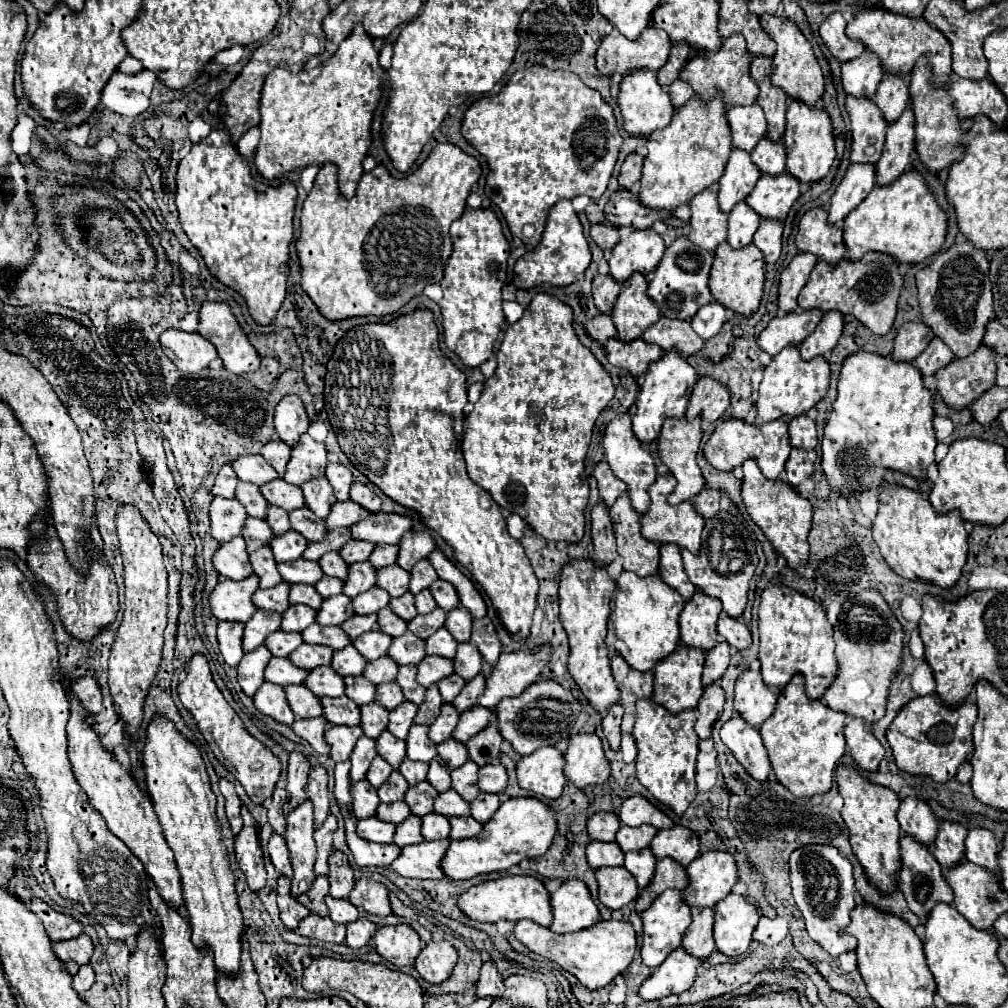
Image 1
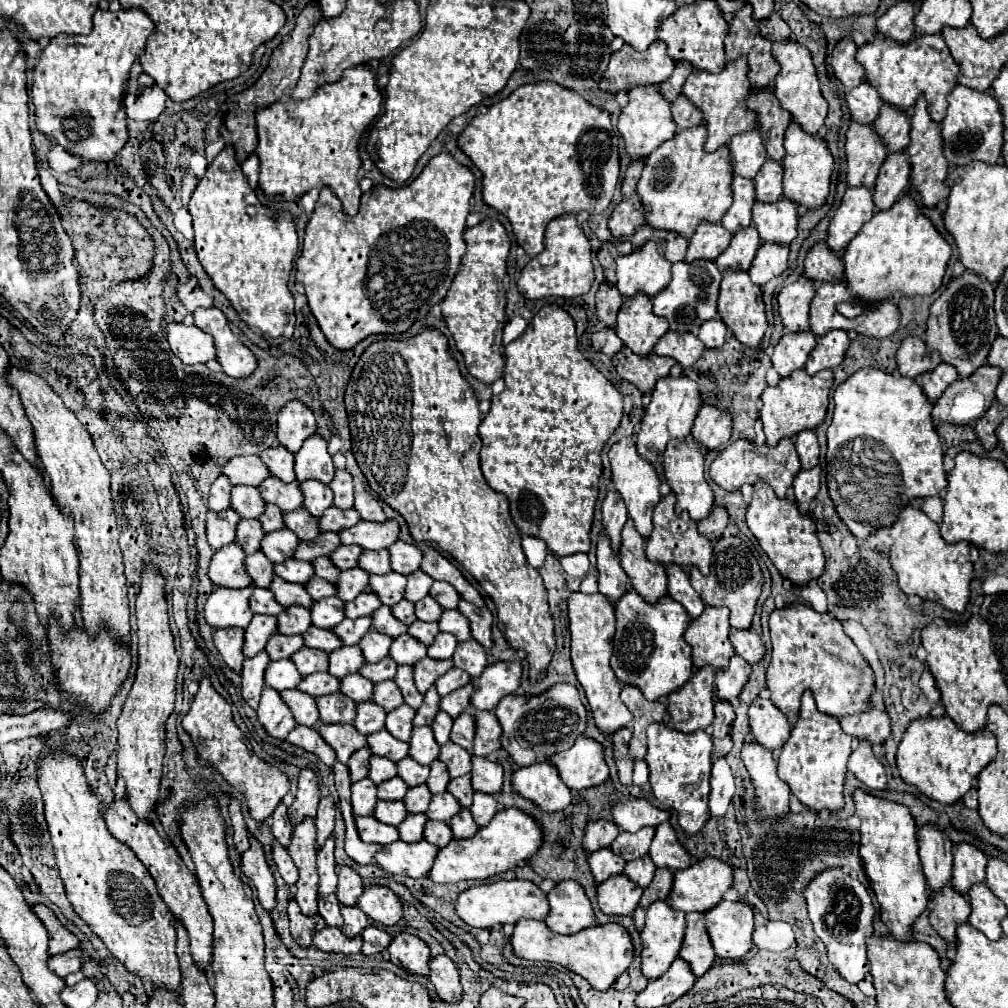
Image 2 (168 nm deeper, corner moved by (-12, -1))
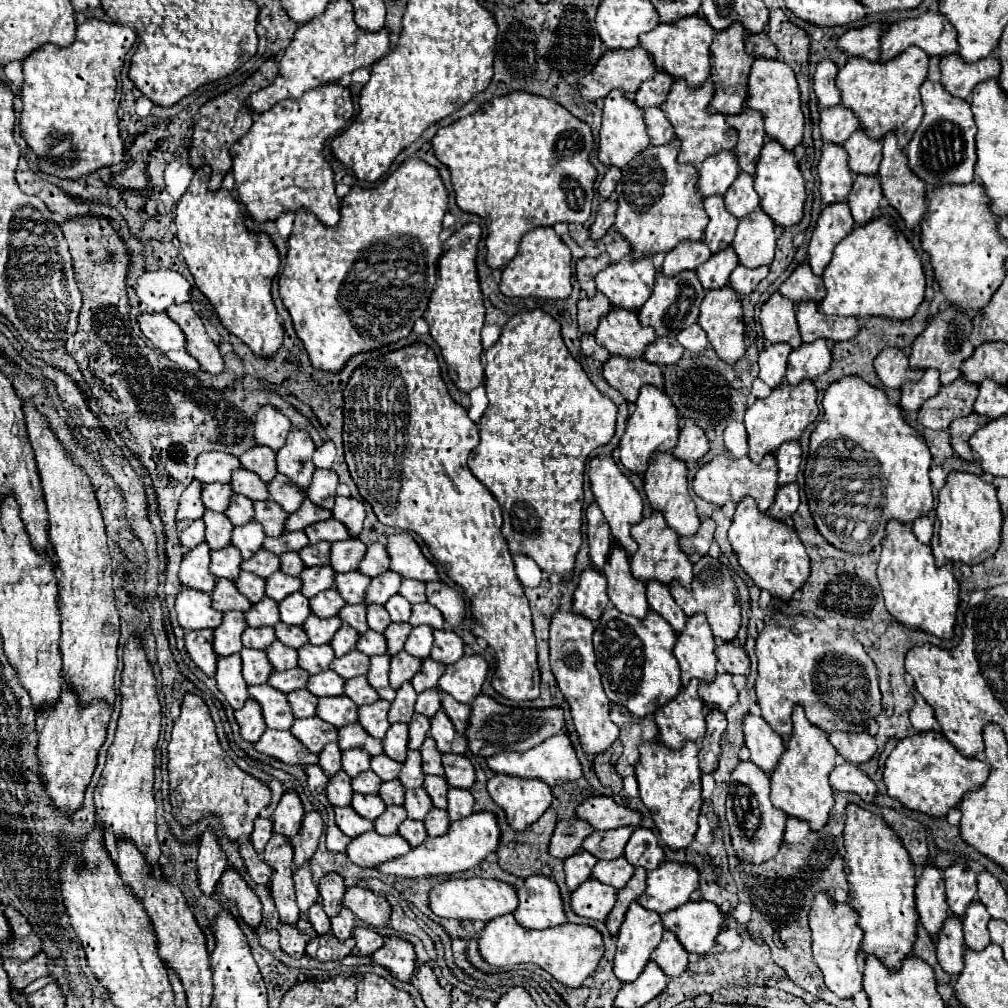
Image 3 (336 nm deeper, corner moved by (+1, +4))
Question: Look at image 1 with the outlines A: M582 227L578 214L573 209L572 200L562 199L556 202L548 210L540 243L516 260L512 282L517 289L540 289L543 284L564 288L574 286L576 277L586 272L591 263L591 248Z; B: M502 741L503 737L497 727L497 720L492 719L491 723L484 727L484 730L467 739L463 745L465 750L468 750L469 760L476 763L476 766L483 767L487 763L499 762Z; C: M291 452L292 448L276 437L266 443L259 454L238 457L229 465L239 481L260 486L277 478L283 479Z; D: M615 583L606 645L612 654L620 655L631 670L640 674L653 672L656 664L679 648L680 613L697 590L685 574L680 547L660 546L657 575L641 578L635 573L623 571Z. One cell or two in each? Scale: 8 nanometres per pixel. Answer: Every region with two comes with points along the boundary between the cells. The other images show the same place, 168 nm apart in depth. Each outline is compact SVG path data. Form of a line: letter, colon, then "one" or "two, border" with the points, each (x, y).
A: one
B: one
C: two, border (259, 454), (275, 471), (277, 477)
D: two, border (658, 574), (662, 581), (674, 589), (686, 601)

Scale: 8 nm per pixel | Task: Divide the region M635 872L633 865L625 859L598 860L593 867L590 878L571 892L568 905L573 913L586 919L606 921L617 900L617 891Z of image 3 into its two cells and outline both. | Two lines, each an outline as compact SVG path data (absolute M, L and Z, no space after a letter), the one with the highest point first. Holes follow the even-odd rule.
M618 857L611 861L598 860L590 878L619 890L625 887L627 881L633 876L633 872L635 872L633 865L625 857Z
M589 878L571 892L571 902L568 907L580 917L606 921L615 906L617 891L611 886Z

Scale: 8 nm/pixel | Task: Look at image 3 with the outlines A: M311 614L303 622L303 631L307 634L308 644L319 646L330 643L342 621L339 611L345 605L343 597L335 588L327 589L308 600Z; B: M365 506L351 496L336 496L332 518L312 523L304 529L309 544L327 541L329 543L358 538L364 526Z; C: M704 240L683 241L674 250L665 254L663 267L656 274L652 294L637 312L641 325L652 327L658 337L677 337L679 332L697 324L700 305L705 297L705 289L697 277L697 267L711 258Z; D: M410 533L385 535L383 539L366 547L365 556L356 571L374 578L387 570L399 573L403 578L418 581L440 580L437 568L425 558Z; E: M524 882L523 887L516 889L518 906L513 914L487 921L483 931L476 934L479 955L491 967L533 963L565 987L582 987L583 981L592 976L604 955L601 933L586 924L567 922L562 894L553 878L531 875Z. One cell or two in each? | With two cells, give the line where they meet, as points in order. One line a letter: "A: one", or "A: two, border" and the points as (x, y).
A: two, border (312, 614), (319, 618), (337, 616)
B: two, border (332, 518), (336, 518), (342, 524), (350, 537)
C: two, border (695, 270), (682, 270), (671, 276), (659, 273)
D: two, border (382, 539), (389, 560), (389, 569)
E: two, border (512, 914), (526, 928), (546, 928), (566, 922)

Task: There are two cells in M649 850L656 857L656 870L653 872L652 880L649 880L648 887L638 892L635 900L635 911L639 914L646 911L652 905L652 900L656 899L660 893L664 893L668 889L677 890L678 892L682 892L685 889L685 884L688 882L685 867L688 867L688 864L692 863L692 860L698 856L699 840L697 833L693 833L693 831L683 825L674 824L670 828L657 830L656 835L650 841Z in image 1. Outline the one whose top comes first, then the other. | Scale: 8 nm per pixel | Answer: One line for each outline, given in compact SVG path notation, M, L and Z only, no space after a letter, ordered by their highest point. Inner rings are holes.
M683 825L657 830L649 844L656 860L674 859L681 867L688 867L699 854L697 833L693 833Z
M674 859L657 860L656 870L653 872L652 880L649 880L648 887L638 892L635 911L642 914L652 905L652 900L668 889L682 892L687 882L688 876L685 874L685 867L679 866Z

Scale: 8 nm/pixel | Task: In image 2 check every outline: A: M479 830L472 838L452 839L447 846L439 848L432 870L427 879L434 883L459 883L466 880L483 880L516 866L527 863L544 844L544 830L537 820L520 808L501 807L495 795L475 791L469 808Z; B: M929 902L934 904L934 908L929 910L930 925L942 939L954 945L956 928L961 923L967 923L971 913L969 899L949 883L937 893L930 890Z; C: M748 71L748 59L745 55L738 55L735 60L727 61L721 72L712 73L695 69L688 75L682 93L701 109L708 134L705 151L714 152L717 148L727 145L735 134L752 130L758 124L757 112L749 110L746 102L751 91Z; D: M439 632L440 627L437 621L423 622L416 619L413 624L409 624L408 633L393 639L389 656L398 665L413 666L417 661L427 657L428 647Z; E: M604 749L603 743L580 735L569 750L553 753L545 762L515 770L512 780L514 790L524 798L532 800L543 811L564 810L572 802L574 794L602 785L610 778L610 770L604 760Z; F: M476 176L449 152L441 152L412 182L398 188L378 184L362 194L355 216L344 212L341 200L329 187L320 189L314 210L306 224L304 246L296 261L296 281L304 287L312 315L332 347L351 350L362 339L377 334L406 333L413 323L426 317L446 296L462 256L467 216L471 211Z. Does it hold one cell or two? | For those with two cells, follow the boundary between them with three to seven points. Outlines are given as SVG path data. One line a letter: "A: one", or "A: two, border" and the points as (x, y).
A: two, border (501, 807), (485, 825), (479, 827)
B: one
C: one
D: two, border (407, 633), (418, 639), (428, 646)
E: two, border (547, 760), (556, 769), (559, 778), (574, 793)
F: one

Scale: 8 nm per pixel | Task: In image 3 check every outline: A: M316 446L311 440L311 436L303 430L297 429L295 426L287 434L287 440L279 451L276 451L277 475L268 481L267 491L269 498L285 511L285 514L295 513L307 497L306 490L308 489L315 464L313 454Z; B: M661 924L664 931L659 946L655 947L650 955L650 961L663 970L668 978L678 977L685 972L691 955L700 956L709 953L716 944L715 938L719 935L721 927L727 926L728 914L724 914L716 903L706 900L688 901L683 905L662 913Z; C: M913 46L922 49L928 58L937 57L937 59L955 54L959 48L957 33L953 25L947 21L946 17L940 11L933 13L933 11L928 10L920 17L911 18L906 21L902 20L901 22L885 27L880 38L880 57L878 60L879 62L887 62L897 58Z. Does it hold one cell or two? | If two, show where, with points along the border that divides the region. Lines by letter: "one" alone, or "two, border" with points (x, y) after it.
A: two, border (278, 472), (284, 474), (300, 489), (305, 490)
B: two, border (666, 930), (668, 929), (674, 935), (690, 955)
C: one

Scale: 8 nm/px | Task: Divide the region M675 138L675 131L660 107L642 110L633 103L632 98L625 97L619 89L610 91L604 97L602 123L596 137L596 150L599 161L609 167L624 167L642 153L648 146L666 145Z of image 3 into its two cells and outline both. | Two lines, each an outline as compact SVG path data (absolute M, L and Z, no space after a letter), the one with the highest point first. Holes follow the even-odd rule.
M619 89L610 91L607 97L604 97L602 123L596 137L595 149L599 161L607 168L616 167L623 170L631 159L648 146L649 136L647 136L646 123L643 121L643 110L633 103L632 98L625 97Z
M660 107L643 110L643 121L647 127L649 146L666 145L675 138L675 131Z

